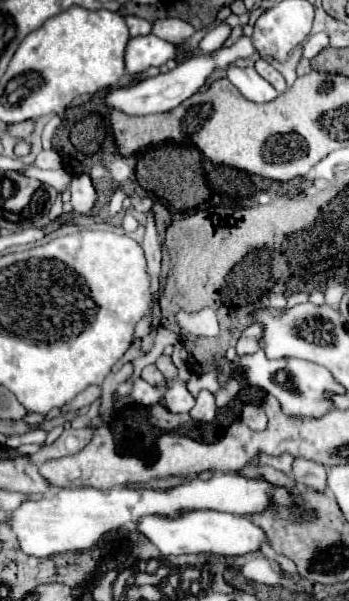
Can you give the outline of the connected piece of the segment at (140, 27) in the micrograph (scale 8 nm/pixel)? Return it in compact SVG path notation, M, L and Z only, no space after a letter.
M126 16L126 24L130 30L130 36L146 36L152 30L152 24L148 20L138 18L138 16Z

